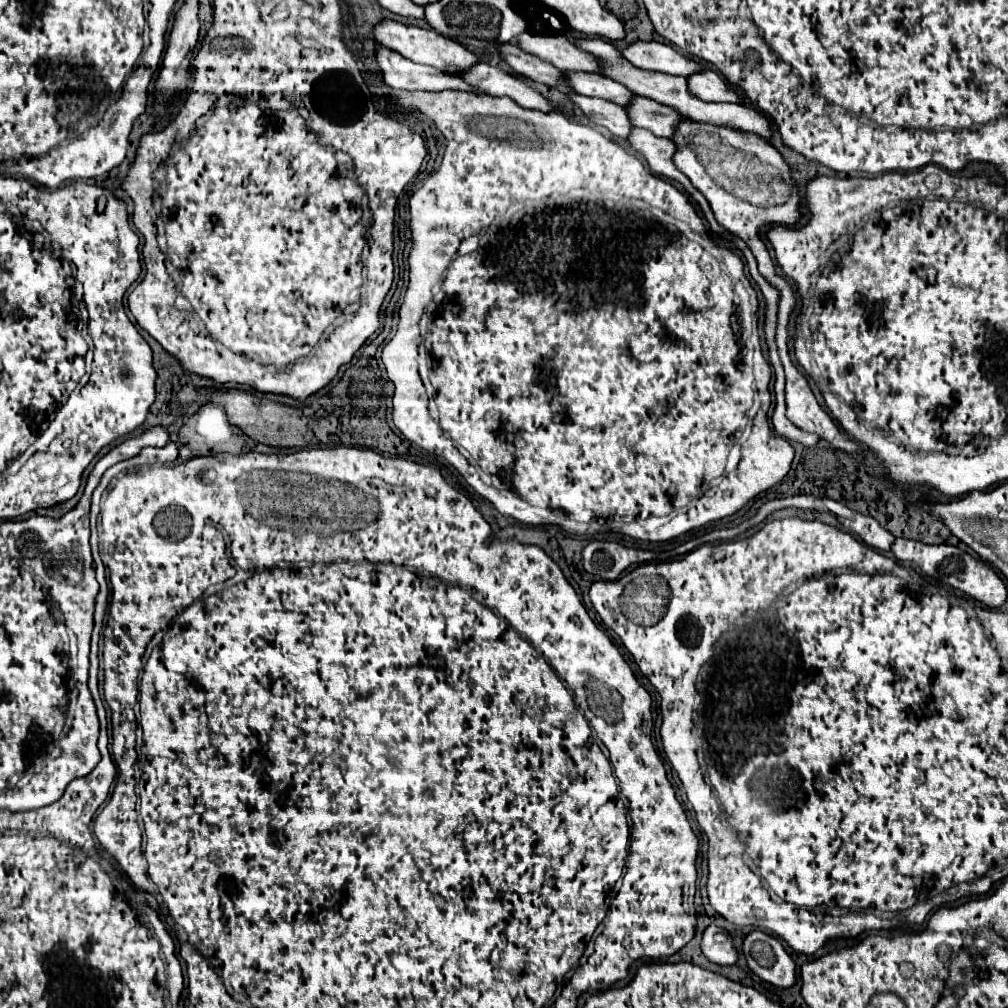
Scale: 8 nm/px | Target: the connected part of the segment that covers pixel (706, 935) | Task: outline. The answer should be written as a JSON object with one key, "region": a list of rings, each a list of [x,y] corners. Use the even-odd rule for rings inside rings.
{"region":[[[715,924],[707,926],[701,938],[701,952],[707,960],[715,964],[735,964],[737,962],[737,952],[729,940],[729,936],[723,936],[723,930]],[[725,938],[725,942],[721,940]]]}

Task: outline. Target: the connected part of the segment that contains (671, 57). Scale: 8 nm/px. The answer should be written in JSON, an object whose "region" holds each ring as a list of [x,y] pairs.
{"region":[[[631,42],[629,46],[623,48],[623,56],[637,68],[645,70],[657,70],[665,74],[677,74],[677,76],[687,76],[693,74],[695,70],[703,70],[695,60],[679,54],[667,44],[661,42]]]}

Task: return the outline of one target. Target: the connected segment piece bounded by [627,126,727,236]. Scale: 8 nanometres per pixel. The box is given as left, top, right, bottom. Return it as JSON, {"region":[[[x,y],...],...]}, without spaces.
{"region":[[[631,126],[631,134],[627,136],[627,142],[633,150],[637,150],[639,154],[643,154],[643,158],[647,160],[649,168],[653,174],[657,176],[663,176],[663,178],[669,178],[669,180],[677,180],[691,196],[693,200],[699,204],[699,208],[703,210],[703,216],[711,228],[713,234],[717,236],[723,236],[727,234],[713,218],[713,212],[709,208],[709,202],[703,198],[703,194],[699,194],[699,190],[693,188],[693,184],[689,182],[689,178],[685,174],[681,174],[675,164],[671,162],[671,156],[675,152],[675,144],[667,138],[659,138],[655,134],[651,134],[649,130],[645,128],[637,128],[637,126]]]}

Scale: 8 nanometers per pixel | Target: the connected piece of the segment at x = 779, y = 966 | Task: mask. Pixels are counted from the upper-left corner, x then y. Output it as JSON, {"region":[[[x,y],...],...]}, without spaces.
{"region":[[[753,930],[745,936],[741,952],[749,970],[761,980],[779,988],[789,988],[795,984],[795,962],[775,936]]]}

